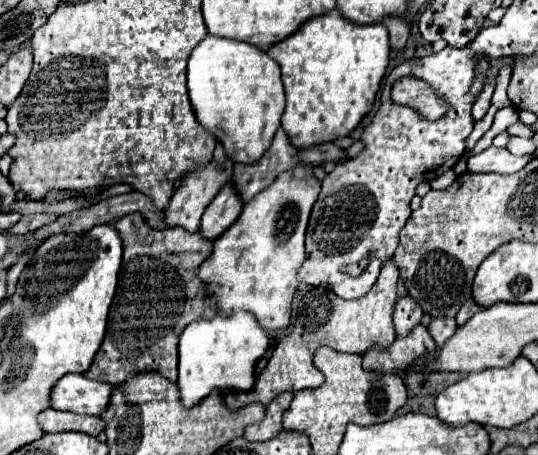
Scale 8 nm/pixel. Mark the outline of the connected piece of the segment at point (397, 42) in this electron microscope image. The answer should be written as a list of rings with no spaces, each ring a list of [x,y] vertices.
[[[385,16],[383,18],[383,24],[387,26],[389,30],[389,38],[391,38],[391,48],[393,50],[401,50],[407,42],[407,36],[409,36],[409,26],[403,18],[397,18],[397,16]]]

